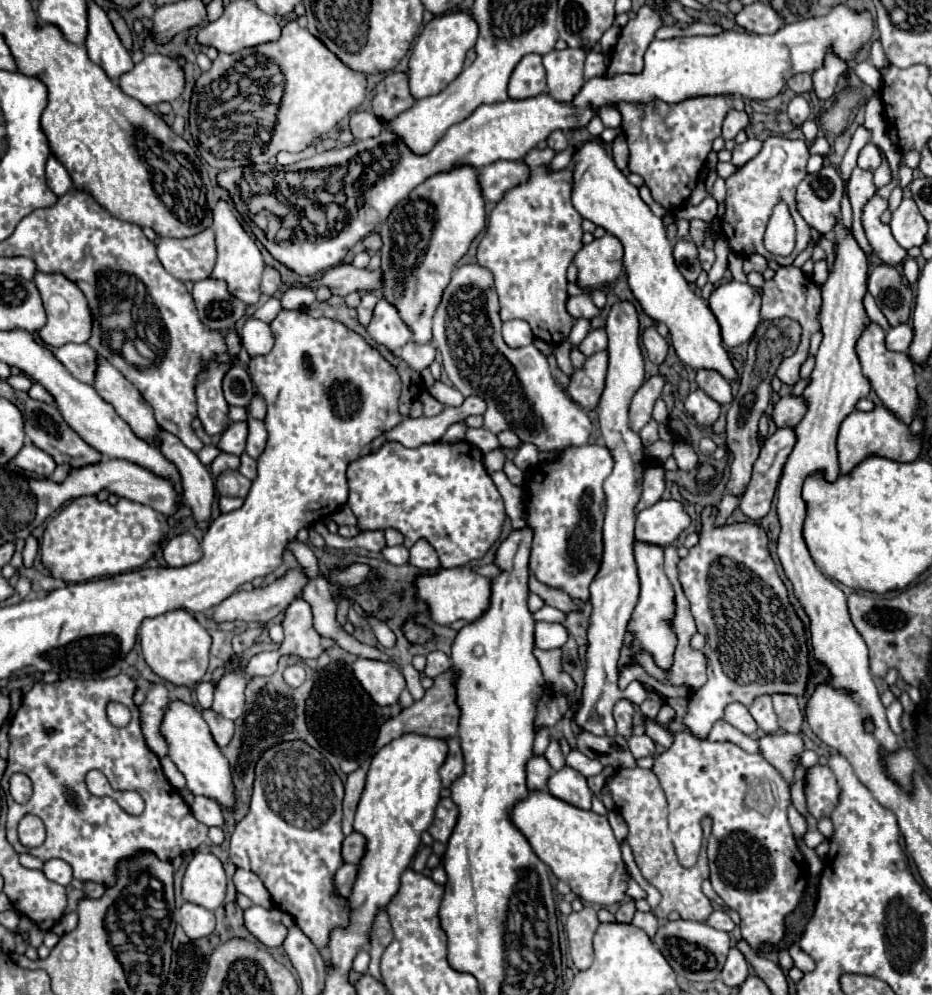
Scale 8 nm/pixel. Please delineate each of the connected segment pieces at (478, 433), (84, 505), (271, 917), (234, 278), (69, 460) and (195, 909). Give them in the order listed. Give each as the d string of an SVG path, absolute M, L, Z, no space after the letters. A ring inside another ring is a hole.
M470 428L466 432L466 440L470 444L474 444L482 454L486 454L486 452L490 452L490 450L494 450L494 448L500 446L498 444L498 438L492 432L484 430L484 428Z
M80 496L50 520L40 550L42 564L54 578L62 578L64 582L88 582L140 568L160 548L162 540L164 530L160 514L154 508L128 498L118 498L116 504L108 504L96 500L96 496ZM134 524L142 526L144 534L140 538L132 536Z
M250 906L244 910L246 930L268 948L280 946L286 938L286 926L280 922L280 918L282 912L276 908L268 910L262 906Z
M226 200L216 202L212 228L216 232L216 248L218 248L218 260L216 260L216 266L212 270L212 276L220 278L220 280L226 280L228 290L236 298L242 298L242 302L246 302L248 306L256 304L258 298L260 298L258 288L260 288L260 278L262 278L262 270L264 270L264 258L262 258L256 242L248 236L248 232L242 228L238 218L230 210Z
M36 402L36 420L24 420L26 436L44 452L48 452L56 464L68 464L70 470L88 464L98 464L102 454L86 444L62 418L56 406Z
M184 902L184 906L180 908L180 926L184 928L184 932L198 940L198 938L204 938L204 936L210 936L214 932L214 926L216 926L216 920L214 920L214 914L198 904L190 904L190 902Z

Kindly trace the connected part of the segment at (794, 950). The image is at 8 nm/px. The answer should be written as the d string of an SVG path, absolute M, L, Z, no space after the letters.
M792 944L792 946L788 948L788 952L790 952L792 960L794 960L794 966L800 968L802 972L812 972L812 970L816 968L816 962L814 962L808 954L804 954L798 944Z

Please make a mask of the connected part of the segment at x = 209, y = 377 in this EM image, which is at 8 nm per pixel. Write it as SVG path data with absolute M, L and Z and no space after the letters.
M214 360L204 368L196 380L196 398L198 398L198 418L206 434L222 434L228 426L228 402L222 394L222 374L232 364L216 364Z

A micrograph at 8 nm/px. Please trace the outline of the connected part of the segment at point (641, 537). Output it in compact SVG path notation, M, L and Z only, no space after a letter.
M660 500L638 514L634 538L638 542L664 548L672 544L680 536L680 532L688 528L688 524L690 524L690 516L686 514L680 502Z

